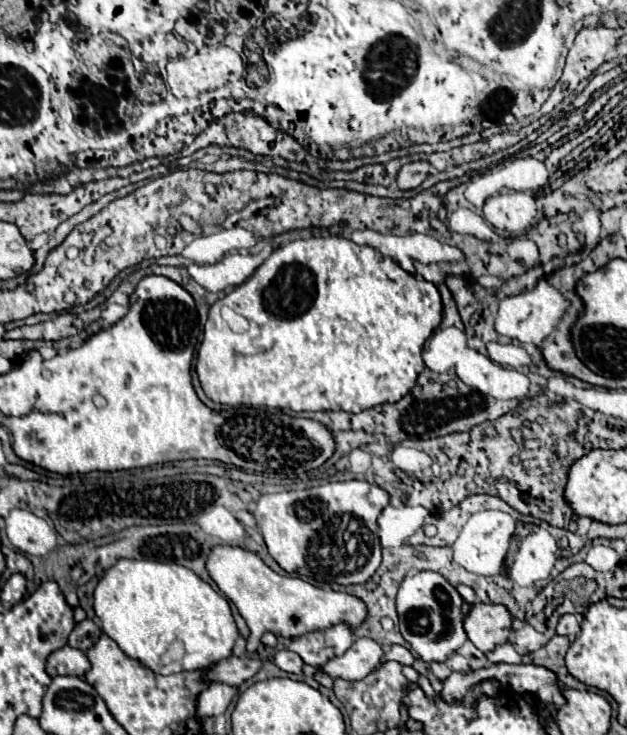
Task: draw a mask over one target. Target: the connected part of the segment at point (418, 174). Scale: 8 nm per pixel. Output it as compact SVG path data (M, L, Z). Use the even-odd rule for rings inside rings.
M416 161L416 163L408 163L408 165L404 165L402 169L400 169L400 173L398 173L398 187L402 189L402 191L406 191L406 189L416 189L416 187L420 187L422 185L422 181L430 175L430 171L432 171L432 165L428 163L428 161Z

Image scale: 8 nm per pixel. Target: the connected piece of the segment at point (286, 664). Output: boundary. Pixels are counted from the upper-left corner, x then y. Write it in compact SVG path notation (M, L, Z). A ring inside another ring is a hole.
M282 649L274 655L274 663L282 669L282 671L288 671L288 673L302 673L302 665L304 661L300 659L300 655L296 655L294 651L288 651L288 649Z

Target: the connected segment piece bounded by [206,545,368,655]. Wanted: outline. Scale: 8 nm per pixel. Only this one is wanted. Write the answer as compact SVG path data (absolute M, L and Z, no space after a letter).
M214 547L206 561L208 573L224 593L228 601L232 601L242 615L242 619L250 627L247 640L247 652L253 655L257 651L256 641L270 631L280 637L302 637L310 631L322 631L336 623L346 623L352 631L360 627L360 623L368 617L368 609L362 599L334 591L330 588L314 586L295 576L274 573L256 553L240 547Z

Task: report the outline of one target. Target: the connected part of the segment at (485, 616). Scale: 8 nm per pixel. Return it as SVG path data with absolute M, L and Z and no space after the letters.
M474 603L464 621L464 629L468 633L468 639L480 651L488 653L496 645L508 643L512 631L512 615L504 605Z

